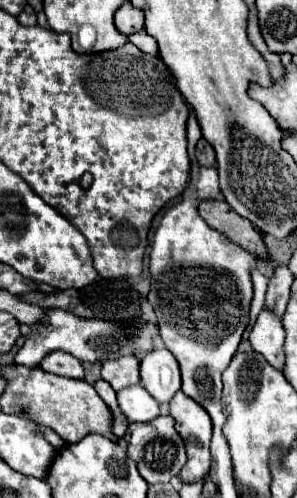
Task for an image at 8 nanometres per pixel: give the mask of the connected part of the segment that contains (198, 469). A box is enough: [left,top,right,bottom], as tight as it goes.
[170,390,212,482]

